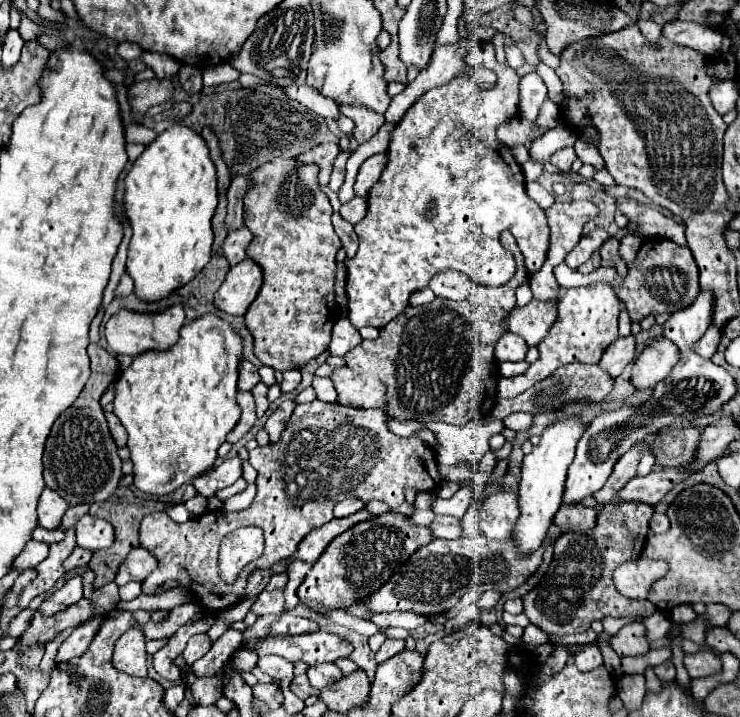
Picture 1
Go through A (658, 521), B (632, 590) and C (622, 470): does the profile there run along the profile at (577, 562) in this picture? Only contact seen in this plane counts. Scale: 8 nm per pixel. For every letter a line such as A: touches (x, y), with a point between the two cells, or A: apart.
A: touches (649, 522)
B: touches (619, 589)
C: touches (606, 504)

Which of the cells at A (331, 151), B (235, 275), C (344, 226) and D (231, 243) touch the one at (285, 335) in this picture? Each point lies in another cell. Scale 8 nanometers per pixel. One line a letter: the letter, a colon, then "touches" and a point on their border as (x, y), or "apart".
A: touches (311, 163)
B: touches (262, 282)
C: touches (335, 230)
D: touches (250, 241)

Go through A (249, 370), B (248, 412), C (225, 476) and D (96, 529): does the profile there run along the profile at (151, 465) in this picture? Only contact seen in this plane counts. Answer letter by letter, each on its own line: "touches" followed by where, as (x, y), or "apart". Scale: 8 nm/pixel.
A: touches (238, 374)
B: touches (239, 416)
C: touches (202, 473)
D: apart

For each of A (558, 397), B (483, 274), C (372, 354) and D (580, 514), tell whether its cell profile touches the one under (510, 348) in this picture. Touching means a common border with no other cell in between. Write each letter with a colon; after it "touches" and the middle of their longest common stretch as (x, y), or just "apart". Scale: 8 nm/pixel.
A: apart
B: apart
C: touches (494, 347)
D: apart

